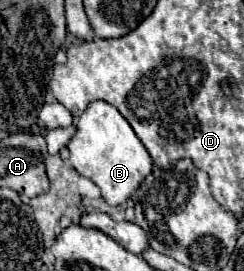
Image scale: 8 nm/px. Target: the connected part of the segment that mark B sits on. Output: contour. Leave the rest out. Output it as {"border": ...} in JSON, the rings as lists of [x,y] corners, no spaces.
{"border":[[[92,101],[78,117],[76,133],[68,141],[68,151],[68,161],[72,167],[80,175],[92,179],[100,187],[104,201],[110,205],[122,205],[126,199],[130,199],[130,195],[144,181],[146,173],[152,171],[150,153],[142,141],[138,141],[134,129],[130,129],[130,123],[120,115],[120,111],[106,101]]]}

